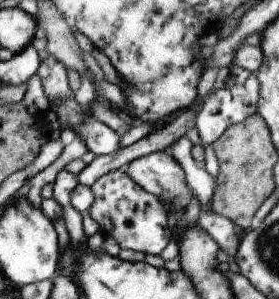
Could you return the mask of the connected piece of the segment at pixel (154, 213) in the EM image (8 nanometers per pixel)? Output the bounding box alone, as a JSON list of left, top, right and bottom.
[89,168,173,256]

